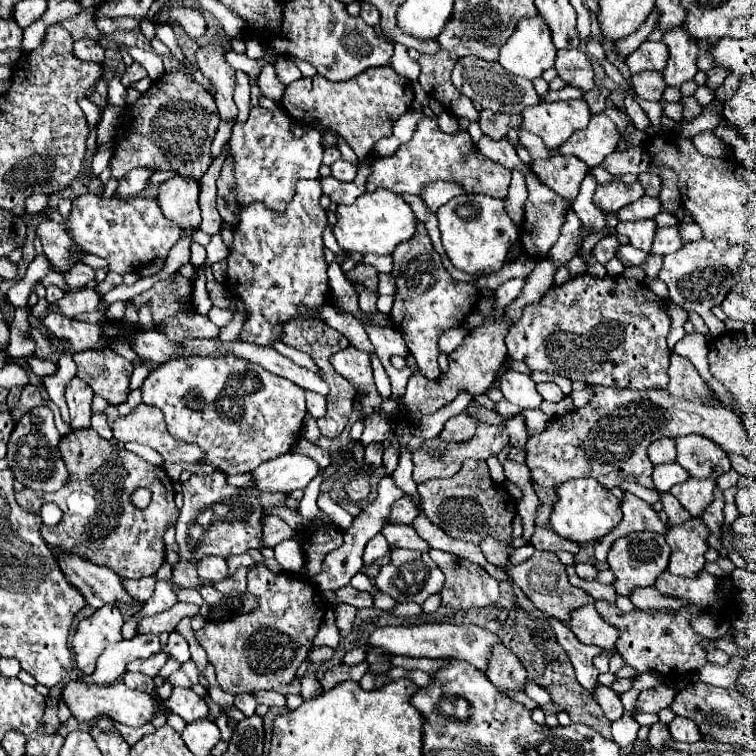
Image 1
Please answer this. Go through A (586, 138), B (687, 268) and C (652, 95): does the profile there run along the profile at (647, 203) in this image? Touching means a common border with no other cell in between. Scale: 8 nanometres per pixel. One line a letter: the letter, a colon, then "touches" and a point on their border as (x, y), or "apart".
A: apart
B: apart
C: apart

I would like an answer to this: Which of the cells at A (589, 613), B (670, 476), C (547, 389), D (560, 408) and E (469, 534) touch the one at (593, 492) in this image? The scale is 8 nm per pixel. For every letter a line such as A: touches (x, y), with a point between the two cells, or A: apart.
A: apart
B: apart
C: apart
D: apart
E: apart

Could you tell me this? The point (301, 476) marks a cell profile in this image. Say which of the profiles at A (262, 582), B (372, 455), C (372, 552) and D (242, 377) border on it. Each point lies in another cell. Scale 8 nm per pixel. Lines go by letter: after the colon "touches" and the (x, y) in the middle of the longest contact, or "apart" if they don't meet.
A: apart
B: apart
C: apart
D: touches (270, 459)

